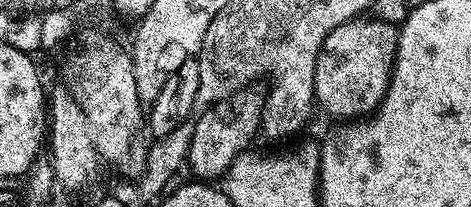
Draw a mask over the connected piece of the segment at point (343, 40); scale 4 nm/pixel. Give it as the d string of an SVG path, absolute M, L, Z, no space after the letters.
M358 16L332 30L327 40L323 40L323 48L315 64L313 97L319 110L321 106L323 113L330 114L333 118L341 118L337 120L361 120L372 115L385 99L393 75L393 65L397 59L398 33L398 27L394 23L384 22L378 16Z

